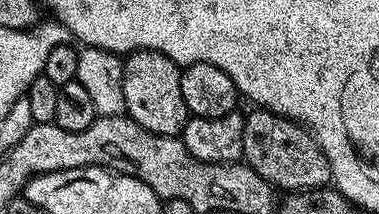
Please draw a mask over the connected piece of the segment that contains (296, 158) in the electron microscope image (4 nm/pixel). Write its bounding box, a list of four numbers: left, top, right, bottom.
[243,110,333,194]

